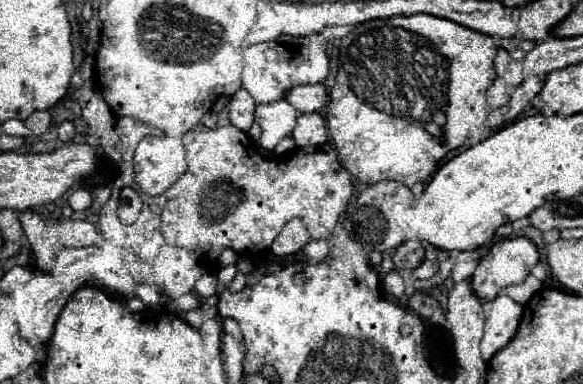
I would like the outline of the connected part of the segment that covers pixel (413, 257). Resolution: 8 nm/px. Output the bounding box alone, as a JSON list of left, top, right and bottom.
[393,243,425,269]

